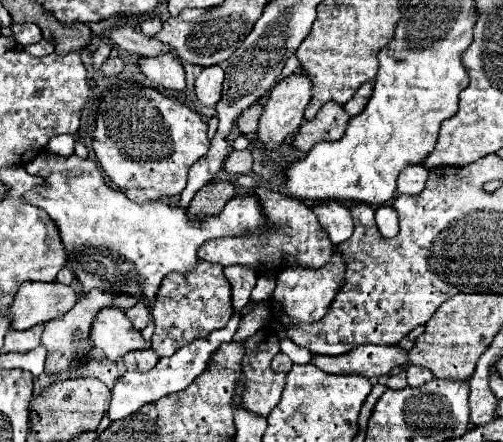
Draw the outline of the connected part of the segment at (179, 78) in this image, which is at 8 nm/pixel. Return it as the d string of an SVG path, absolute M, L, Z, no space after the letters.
M161 53L157 57L141 57L139 67L145 73L147 81L157 89L171 89L171 93L179 95L185 89L185 71L175 53Z

